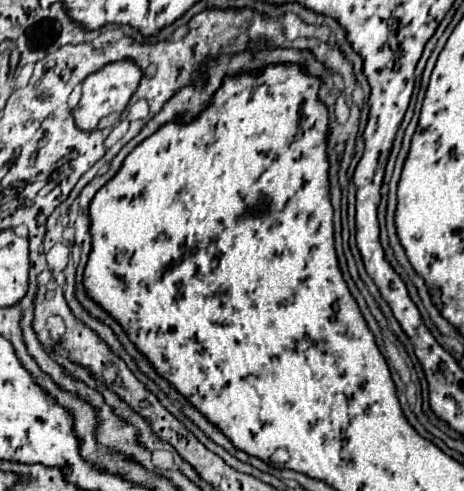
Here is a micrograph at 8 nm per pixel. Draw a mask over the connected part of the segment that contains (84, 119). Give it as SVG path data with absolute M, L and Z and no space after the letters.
M112 62L104 66L104 70L98 70L96 74L90 74L82 82L82 98L80 104L74 108L74 122L82 132L94 132L98 128L98 122L110 114L122 114L136 92L138 84L142 80L142 70L134 62Z

